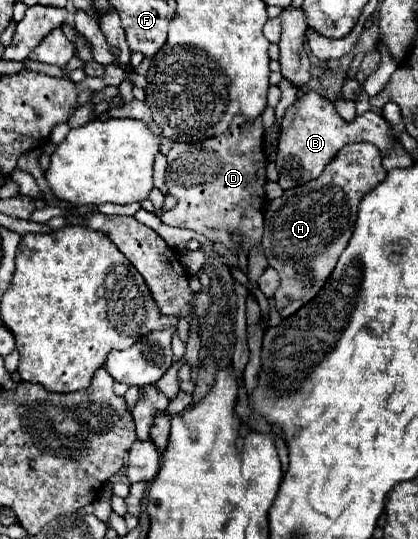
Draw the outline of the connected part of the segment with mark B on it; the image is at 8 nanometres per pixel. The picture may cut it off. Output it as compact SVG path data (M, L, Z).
M305 91L283 115L279 125L279 143L277 143L277 171L279 171L279 185L283 189L307 183L321 175L325 165L337 155L343 145L369 141L379 147L381 153L391 153L397 149L397 139L393 137L389 123L373 113L367 111L353 121L343 121L335 111L335 105L319 95L317 91Z

